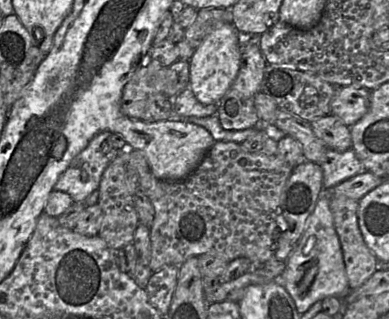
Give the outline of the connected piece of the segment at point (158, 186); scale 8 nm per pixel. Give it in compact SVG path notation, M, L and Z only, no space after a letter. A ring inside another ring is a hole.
M215 141L199 166L188 177L179 181L165 181L155 177L146 156L138 150L130 149L128 165L138 172L140 189L149 197L155 210L154 220L149 228L150 268L153 272L166 265L180 266L188 258L202 254L227 262L246 257L253 265L261 265L274 257L283 218L281 194L294 169L278 155L268 155L263 151L251 153L236 142Z

